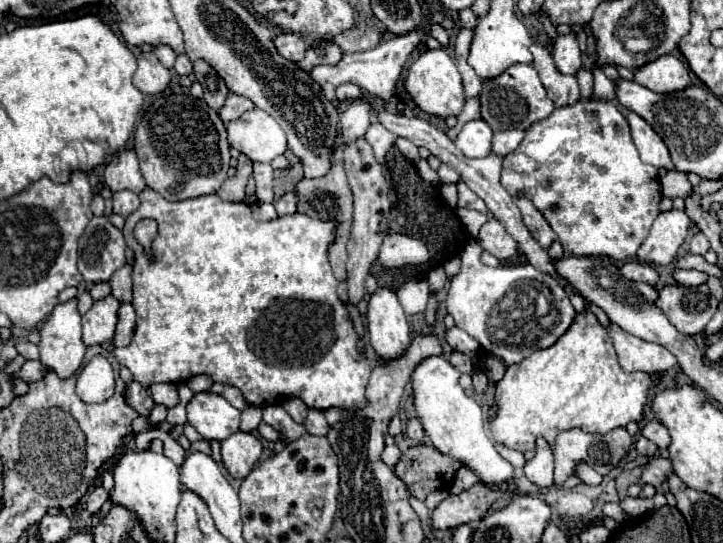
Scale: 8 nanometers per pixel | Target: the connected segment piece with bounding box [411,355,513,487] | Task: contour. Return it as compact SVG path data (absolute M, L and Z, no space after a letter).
M427 357L411 373L413 405L429 441L445 455L463 461L465 467L479 475L479 481L499 487L503 481L513 479L511 465L495 451L493 441L487 437L483 411L473 397L467 397L459 385L459 371L443 357Z

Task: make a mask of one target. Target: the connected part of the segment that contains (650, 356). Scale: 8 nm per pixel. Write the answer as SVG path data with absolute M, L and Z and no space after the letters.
M591 305L591 309L599 317L599 321L609 329L609 335L613 339L613 345L615 345L615 351L619 357L619 365L623 367L623 371L627 371L627 373L631 373L631 371L659 373L659 371L669 371L669 369L677 367L677 357L673 357L673 353L669 353L663 345L647 343L639 337L633 337L631 333L613 325L599 307Z

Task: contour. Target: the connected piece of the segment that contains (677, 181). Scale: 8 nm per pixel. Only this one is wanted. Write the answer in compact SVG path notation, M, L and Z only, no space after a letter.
M669 171L667 175L661 177L661 191L665 197L673 199L673 197L687 197L691 191L691 183L687 181L685 173L679 171Z

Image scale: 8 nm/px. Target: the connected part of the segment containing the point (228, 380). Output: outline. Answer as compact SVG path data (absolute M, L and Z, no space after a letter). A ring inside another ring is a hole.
M145 189L139 193L139 199L141 199L139 209L127 217L125 227L123 227L125 241L135 251L133 301L131 303L133 303L135 313L137 313L137 327L135 327L131 343L127 347L113 351L115 359L133 373L135 381L149 387L153 383L181 383L181 381L187 381L195 375L209 375L215 383L223 383L223 385L231 385L231 387L241 389L245 401L249 405L255 405L255 407L267 407L267 405L281 403L283 397L285 399L299 397L299 399L303 399L303 403L309 409L321 409L321 411L331 409L331 407L363 409L365 405L369 405L369 399L365 397L365 389L367 389L371 365L359 361L359 357L361 357L359 349L357 349L359 335L353 327L353 321L349 319L345 305L337 297L337 279L333 277L331 265L327 261L327 247L333 243L335 223L311 219L311 217L301 215L301 213L285 215L285 217L279 217L273 221L255 221L251 215L251 207L247 203L221 201L221 197L217 197L217 195L203 195L203 197L171 203L171 201L165 201L153 189ZM143 219L153 219L153 221L157 221L157 227L159 227L159 231L153 239L153 255L157 259L153 265L149 265L149 259L147 259L143 247L139 245L139 241L133 235L133 227Z

